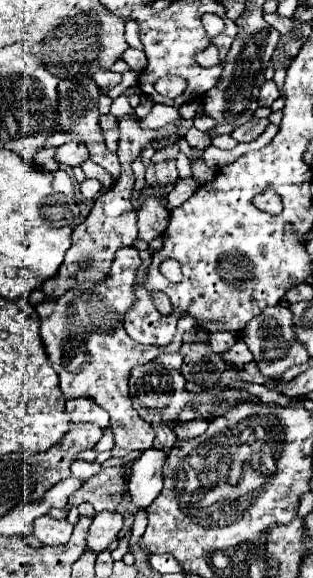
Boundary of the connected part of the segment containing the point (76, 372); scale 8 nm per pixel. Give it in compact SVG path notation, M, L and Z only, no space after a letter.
M123 247L115 253L109 273L101 281L85 281L79 287L65 291L61 297L45 299L35 307L41 317L41 339L47 351L47 357L59 375L59 387L67 399L73 397L91 397L111 415L111 429L115 433L115 447L111 457L125 457L131 451L145 451L153 447L153 427L139 417L139 413L129 403L129 375L135 365L149 363L155 355L163 352L179 352L183 344L183 335L197 325L195 317L189 311L183 311L183 317L177 323L175 341L167 347L141 345L125 335L121 321L135 301L131 287L135 283L137 269L141 267L139 251L135 247Z

